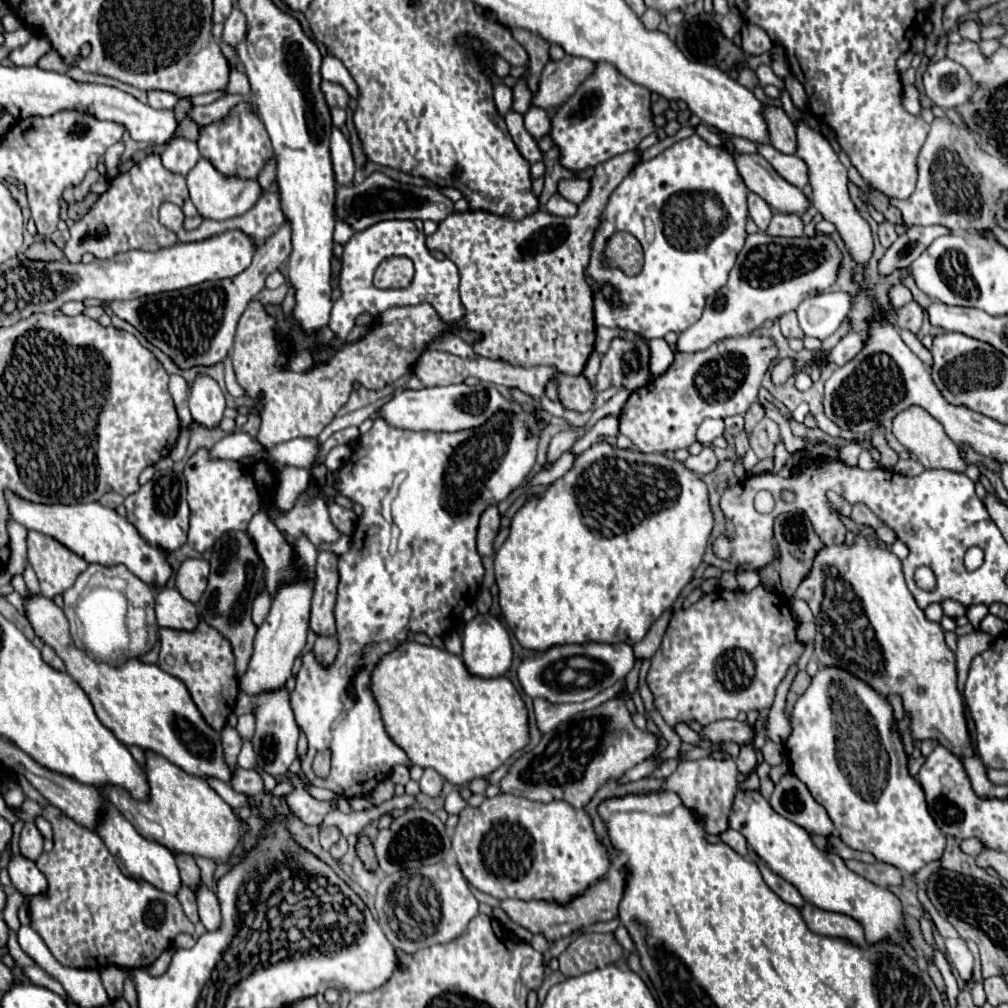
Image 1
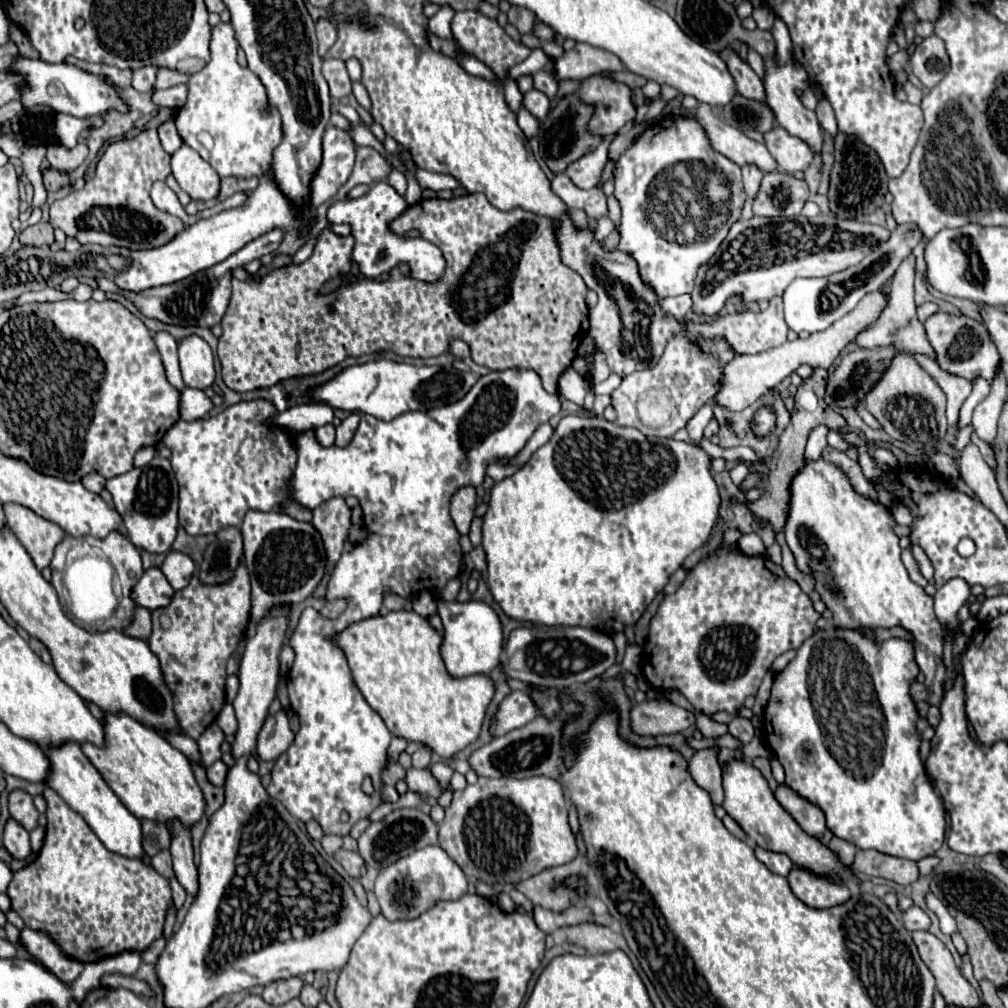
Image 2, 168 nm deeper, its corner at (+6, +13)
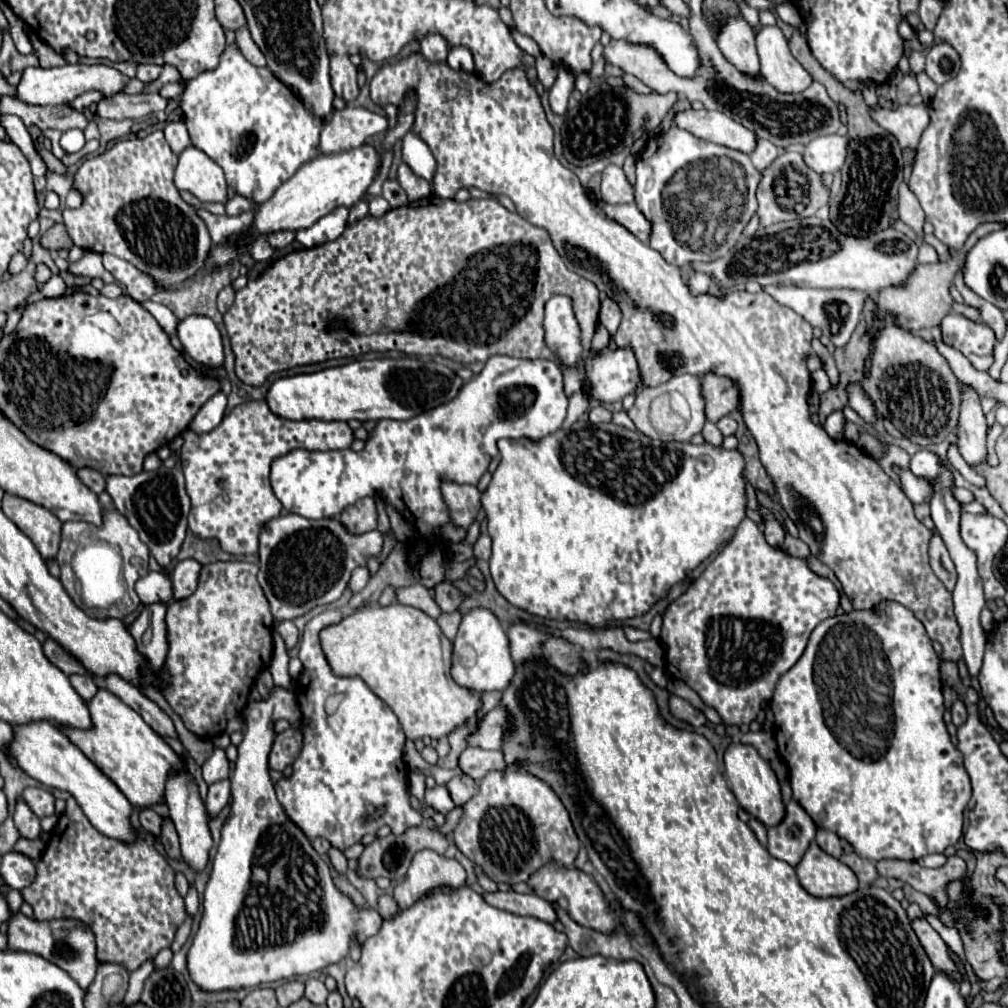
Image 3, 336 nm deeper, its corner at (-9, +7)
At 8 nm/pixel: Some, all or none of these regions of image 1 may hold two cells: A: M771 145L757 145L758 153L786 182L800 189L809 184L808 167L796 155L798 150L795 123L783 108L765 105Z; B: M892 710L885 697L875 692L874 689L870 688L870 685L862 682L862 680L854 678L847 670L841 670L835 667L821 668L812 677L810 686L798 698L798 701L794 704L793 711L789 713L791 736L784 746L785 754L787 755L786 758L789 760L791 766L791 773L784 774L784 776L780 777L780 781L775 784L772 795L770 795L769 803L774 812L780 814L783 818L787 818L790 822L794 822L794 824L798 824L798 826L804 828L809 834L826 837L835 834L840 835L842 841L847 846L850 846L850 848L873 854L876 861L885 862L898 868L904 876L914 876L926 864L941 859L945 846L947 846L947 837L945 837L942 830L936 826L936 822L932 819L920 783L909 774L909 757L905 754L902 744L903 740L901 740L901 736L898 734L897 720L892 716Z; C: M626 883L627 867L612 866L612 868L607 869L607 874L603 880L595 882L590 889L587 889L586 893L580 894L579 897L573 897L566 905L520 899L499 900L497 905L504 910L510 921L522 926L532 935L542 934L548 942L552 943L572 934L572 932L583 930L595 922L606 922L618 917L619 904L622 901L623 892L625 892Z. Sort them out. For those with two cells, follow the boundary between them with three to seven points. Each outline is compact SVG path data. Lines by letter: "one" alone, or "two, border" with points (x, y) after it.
A: two, border (771, 145), (783, 153), (794, 155)
B: two, border (791, 773), (806, 786), (810, 794), (825, 809), (836, 833)
C: one

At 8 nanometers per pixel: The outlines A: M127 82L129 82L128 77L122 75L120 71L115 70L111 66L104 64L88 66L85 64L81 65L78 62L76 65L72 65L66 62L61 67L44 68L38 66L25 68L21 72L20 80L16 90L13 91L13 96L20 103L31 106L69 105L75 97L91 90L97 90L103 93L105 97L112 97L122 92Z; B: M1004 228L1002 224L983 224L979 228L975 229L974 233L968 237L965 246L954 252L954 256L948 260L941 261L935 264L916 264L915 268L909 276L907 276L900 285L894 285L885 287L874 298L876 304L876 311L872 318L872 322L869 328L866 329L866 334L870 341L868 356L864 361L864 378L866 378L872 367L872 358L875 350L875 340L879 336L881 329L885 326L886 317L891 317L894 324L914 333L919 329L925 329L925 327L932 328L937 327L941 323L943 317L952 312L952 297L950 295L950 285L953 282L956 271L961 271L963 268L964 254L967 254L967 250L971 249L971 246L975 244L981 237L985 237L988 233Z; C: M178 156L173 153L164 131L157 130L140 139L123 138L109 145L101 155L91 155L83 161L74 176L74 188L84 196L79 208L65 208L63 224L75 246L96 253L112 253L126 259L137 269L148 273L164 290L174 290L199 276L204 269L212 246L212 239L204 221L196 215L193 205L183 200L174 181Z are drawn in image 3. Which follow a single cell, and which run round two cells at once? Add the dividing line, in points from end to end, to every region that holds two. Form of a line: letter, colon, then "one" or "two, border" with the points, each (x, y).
A: one
B: one
C: one

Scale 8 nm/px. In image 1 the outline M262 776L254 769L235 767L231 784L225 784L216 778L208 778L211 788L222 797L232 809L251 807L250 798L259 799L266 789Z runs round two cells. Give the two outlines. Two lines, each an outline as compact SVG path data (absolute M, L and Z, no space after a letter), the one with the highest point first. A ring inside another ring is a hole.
M235 767L234 776L231 781L231 788L235 792L248 794L250 797L259 799L266 789L262 776L254 769L246 769Z
M208 778L207 782L228 805L232 806L232 809L251 807L251 797L248 794L235 792L234 788L231 788L231 784L225 784L220 780L216 780L216 778Z

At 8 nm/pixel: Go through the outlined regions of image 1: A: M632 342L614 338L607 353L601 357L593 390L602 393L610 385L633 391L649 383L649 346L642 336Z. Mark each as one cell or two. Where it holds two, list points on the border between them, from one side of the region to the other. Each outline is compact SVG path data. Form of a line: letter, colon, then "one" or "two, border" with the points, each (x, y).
A: one

